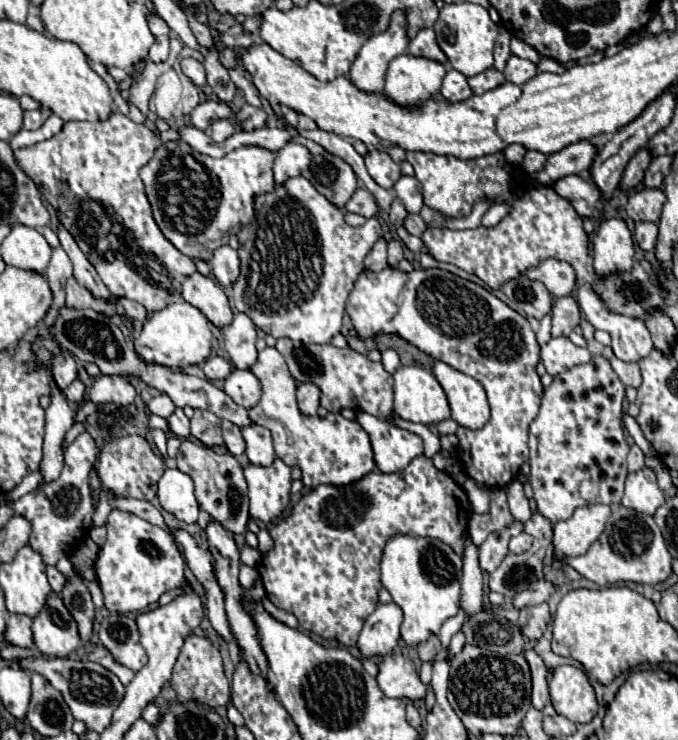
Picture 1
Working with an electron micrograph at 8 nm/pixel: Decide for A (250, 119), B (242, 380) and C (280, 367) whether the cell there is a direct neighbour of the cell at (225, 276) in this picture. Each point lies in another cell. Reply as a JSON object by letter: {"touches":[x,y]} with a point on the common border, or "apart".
{"A":"apart","B":"apart","C":"apart"}

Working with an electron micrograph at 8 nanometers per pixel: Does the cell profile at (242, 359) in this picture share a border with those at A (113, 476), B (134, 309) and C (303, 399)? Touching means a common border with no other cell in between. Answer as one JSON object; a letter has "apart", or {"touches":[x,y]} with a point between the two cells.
{"A":"apart","B":"apart","C":"apart"}

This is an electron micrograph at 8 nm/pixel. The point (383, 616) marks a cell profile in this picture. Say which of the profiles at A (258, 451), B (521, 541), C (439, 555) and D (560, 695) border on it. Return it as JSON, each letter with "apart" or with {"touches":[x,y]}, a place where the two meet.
{"A":"apart","B":"apart","C":{"touches":[402,617]},"D":"apart"}

